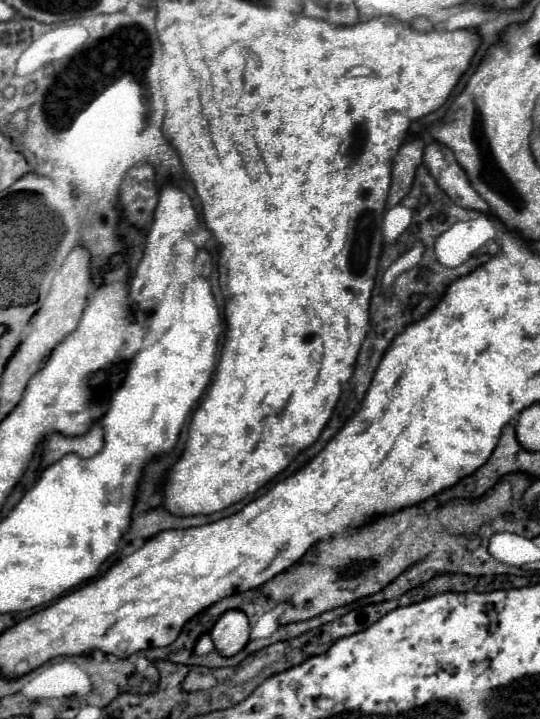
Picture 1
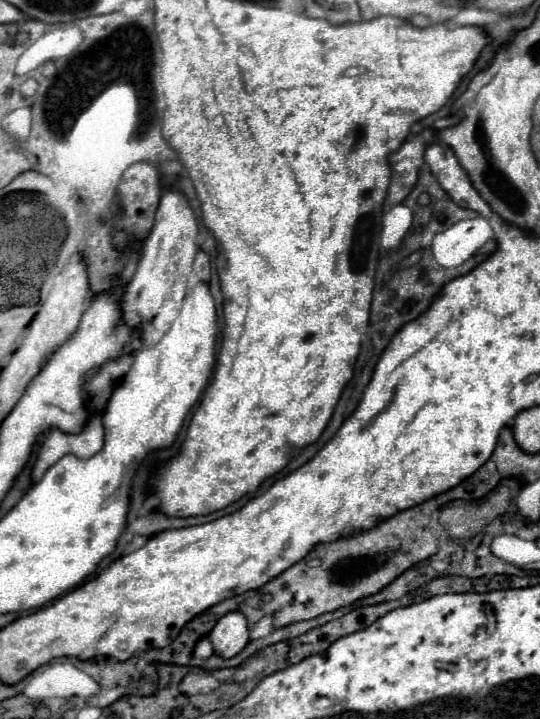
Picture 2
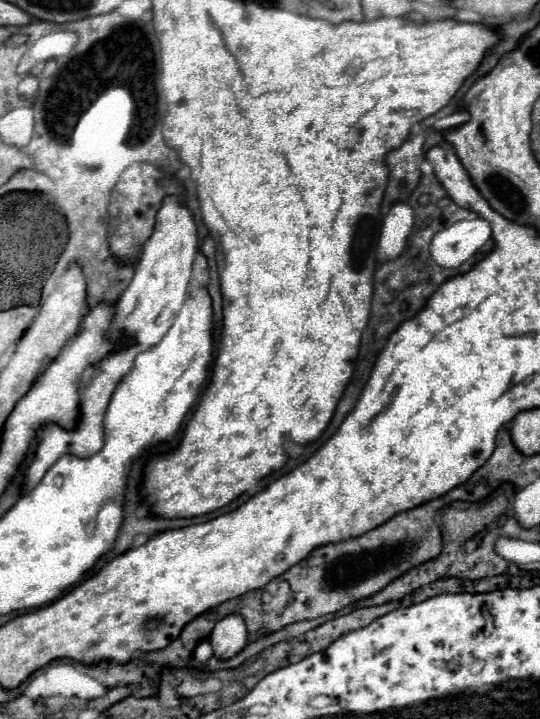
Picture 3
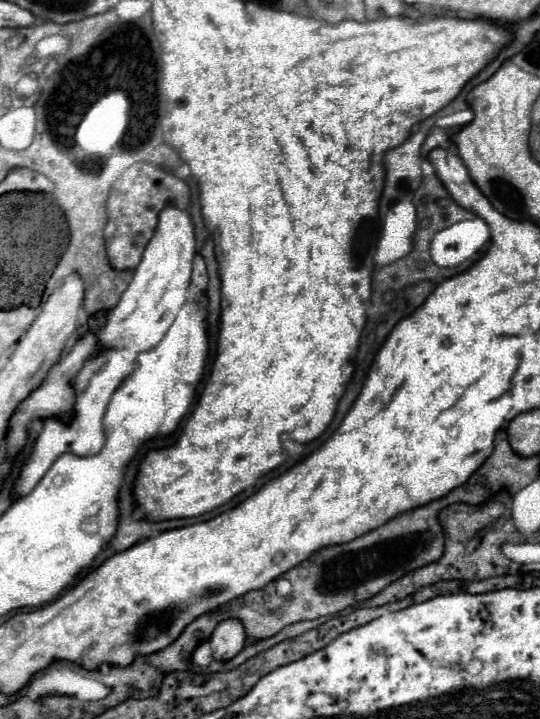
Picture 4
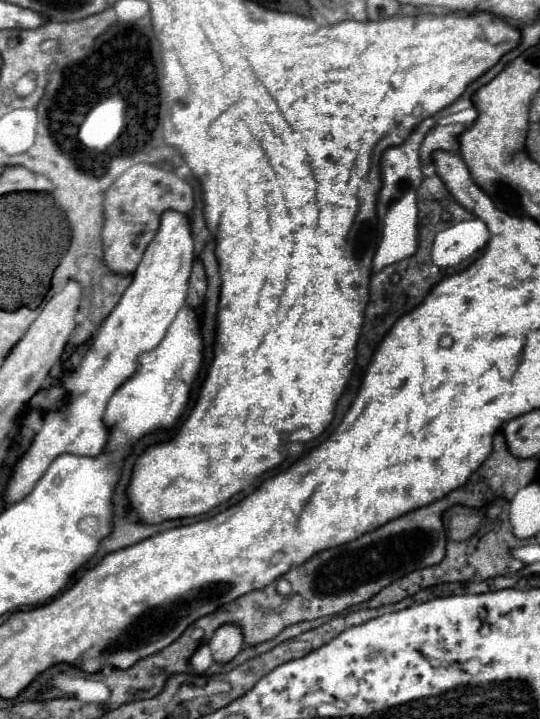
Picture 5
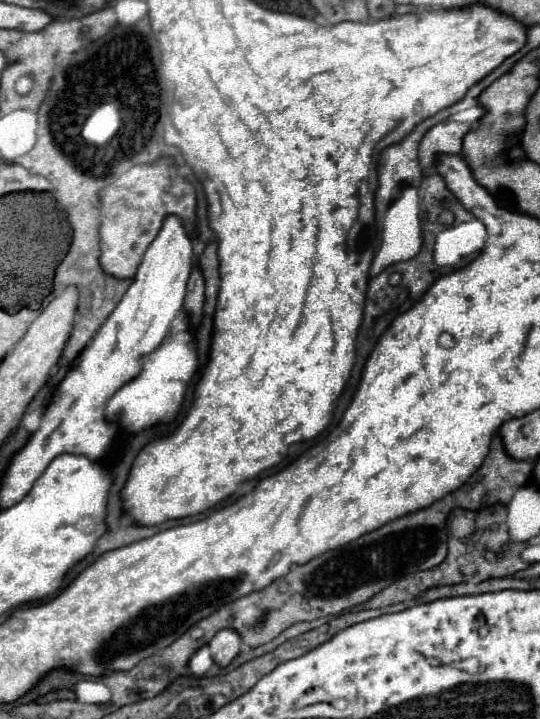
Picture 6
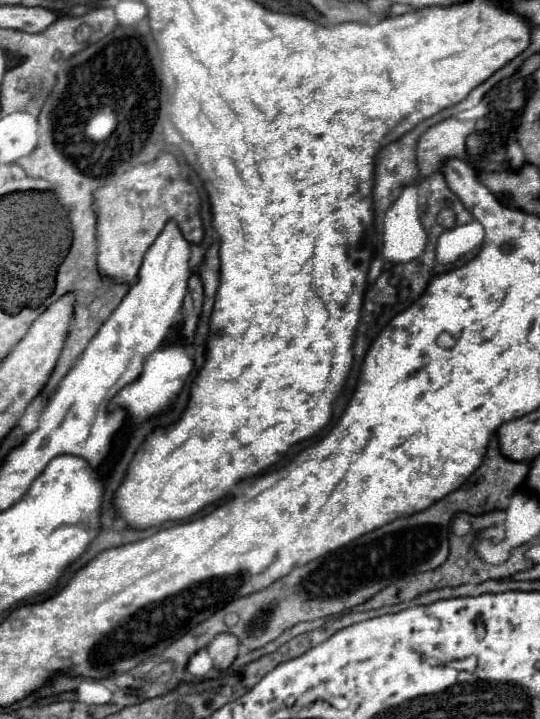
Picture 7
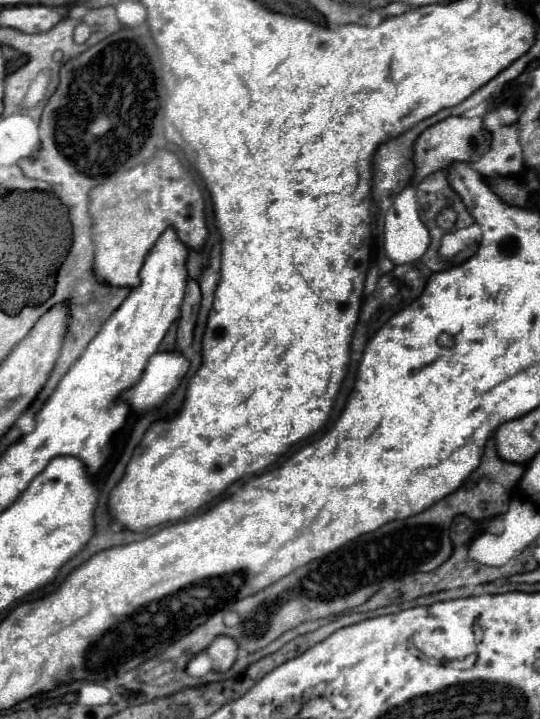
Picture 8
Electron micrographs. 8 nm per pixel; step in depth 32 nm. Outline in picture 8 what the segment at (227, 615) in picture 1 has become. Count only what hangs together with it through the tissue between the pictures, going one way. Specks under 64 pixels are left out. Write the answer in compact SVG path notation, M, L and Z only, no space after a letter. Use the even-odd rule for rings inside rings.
M218 636L208 648L206 648L210 660L212 660L212 666L216 672L226 672L236 656L238 656L238 644L236 640L232 640L230 636Z

